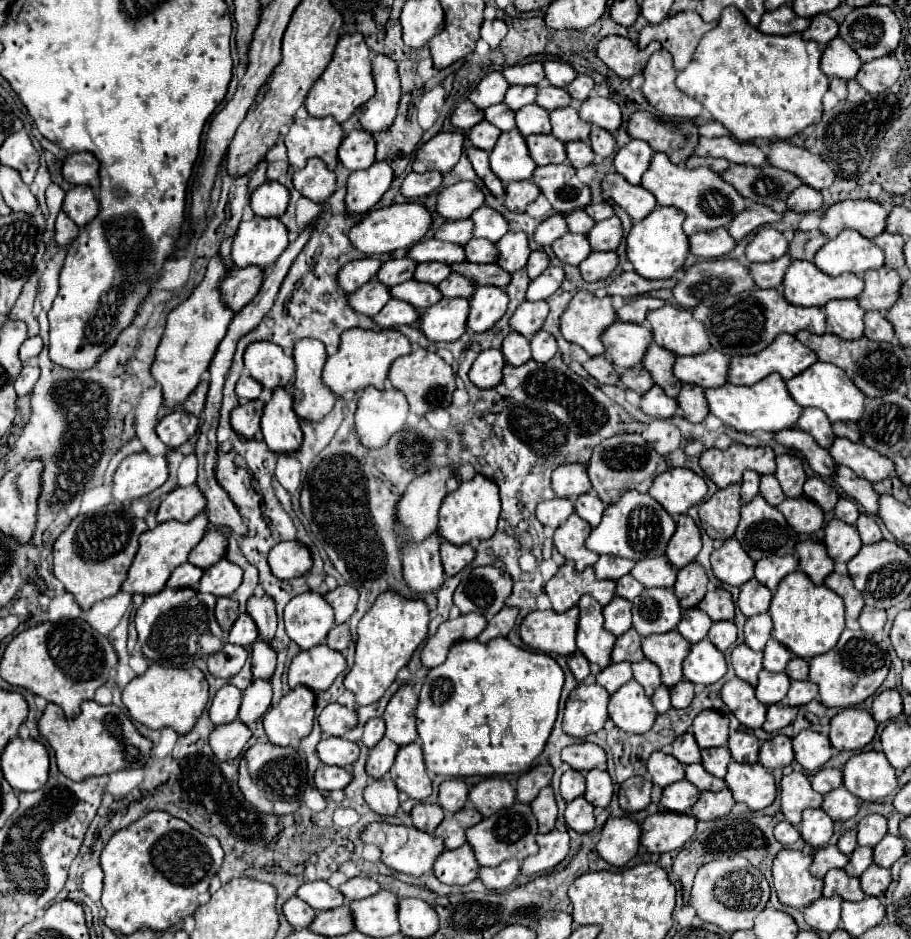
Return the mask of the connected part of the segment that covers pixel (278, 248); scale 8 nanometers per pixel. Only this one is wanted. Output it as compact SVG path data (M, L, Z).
M253 216L251 220L243 220L239 224L231 248L231 258L239 268L257 264L265 270L279 258L287 244L287 228L279 218Z

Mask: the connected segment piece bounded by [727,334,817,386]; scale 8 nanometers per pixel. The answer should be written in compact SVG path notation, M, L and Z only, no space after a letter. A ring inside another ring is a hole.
M779 334L771 346L767 346L765 350L761 350L759 354L751 354L751 356L743 356L743 358L731 358L729 360L729 372L727 372L727 382L729 384L755 384L761 378L765 378L767 374L781 374L783 380L789 380L797 374L801 374L803 370L807 370L811 364L815 364L815 352L807 350L807 346L803 346L793 334Z

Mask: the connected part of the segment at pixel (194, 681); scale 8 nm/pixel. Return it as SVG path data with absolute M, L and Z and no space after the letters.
M151 664L143 676L131 680L123 690L123 704L137 722L141 722L151 730L173 728L181 736L193 730L207 700L209 700L209 686L199 668L183 670Z

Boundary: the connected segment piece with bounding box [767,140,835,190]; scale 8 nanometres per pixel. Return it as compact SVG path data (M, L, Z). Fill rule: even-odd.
M781 140L771 144L771 150L767 154L767 162L771 166L781 168L781 170L793 172L807 186L811 186L815 190L829 188L835 180L833 170L817 154L811 154L805 148L797 148L787 142L781 142Z

